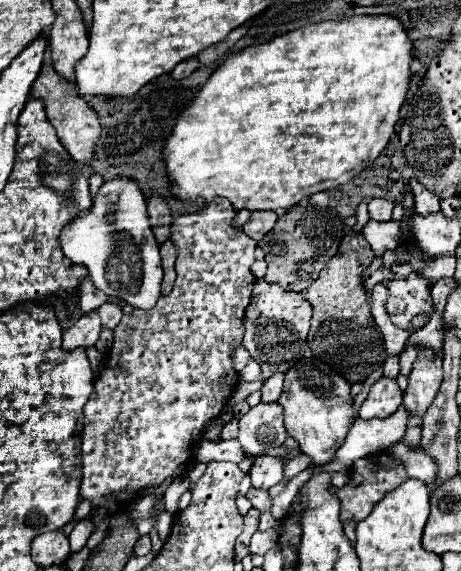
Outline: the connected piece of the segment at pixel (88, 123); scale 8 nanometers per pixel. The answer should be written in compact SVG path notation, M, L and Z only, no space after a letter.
M46 52L42 70L36 78L36 82L32 84L32 98L40 98L44 100L46 106L46 116L50 120L50 124L56 128L58 140L62 142L62 146L68 150L68 154L80 164L80 166L88 166L94 158L94 148L96 148L96 140L100 134L100 122L98 122L98 114L86 104L86 100L70 90L76 90L74 82L66 82L64 78L60 78L54 68L50 66L50 54Z

